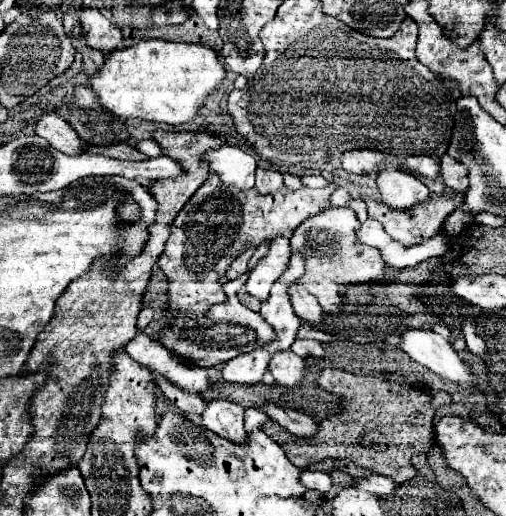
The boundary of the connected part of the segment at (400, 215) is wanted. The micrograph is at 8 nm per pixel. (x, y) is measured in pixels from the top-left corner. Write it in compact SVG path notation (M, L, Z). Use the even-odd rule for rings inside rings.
M455 191L449 193L443 193L443 195L437 195L437 197L431 197L427 203L423 203L423 207L411 207L411 211L391 211L391 207L379 203L379 201L373 201L371 197L365 199L367 203L367 211L369 211L369 217L373 217L375 221L379 221L385 229L385 233L395 239L397 243L405 245L405 247L411 247L411 245L417 245L425 239L431 239L433 235L437 235L437 231L441 229L443 221L447 219L447 215L451 215L451 211L455 207L461 205L461 195L457 195Z

